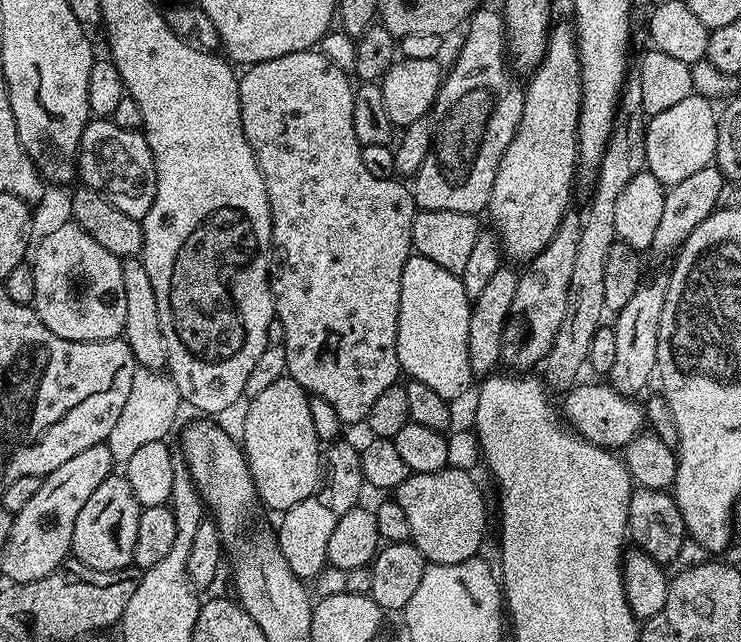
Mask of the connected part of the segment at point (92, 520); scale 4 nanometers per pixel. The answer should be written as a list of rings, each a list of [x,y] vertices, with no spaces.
[[[122,474],[107,476],[102,486],[90,494],[86,506],[82,506],[78,514],[78,522],[74,522],[71,555],[94,570],[117,572],[119,568],[129,567],[134,554],[134,541],[138,539],[140,510],[128,479]]]

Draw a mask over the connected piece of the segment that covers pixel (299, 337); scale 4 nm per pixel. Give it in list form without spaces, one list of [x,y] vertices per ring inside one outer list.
[[[309,50],[306,52],[295,52],[294,54],[282,54],[282,58],[270,58],[266,62],[258,62],[243,69],[240,81],[240,113],[242,114],[242,130],[246,134],[246,142],[250,142],[250,150],[254,154],[254,158],[260,167],[262,178],[266,182],[266,194],[270,198],[270,214],[272,215],[272,247],[275,255],[280,255],[280,269],[275,269],[274,279],[271,281],[272,295],[274,297],[274,316],[282,322],[285,330],[285,340],[283,342],[286,350],[286,366],[288,367],[287,375],[291,376],[294,382],[298,382],[304,387],[304,391],[330,402],[330,406],[334,406],[334,410],[338,413],[341,425],[348,424],[363,425],[367,421],[370,410],[374,407],[374,402],[378,402],[378,398],[382,395],[382,390],[390,390],[401,379],[400,363],[398,362],[398,350],[396,343],[398,342],[398,306],[400,305],[400,287],[402,286],[402,266],[406,266],[408,257],[413,255],[412,246],[412,223],[418,211],[416,200],[412,196],[412,189],[407,183],[401,182],[399,179],[393,178],[374,178],[374,174],[369,174],[366,165],[362,163],[362,146],[358,142],[358,138],[354,134],[354,84],[348,81],[348,76],[331,60],[328,56],[323,56],[320,50]]]

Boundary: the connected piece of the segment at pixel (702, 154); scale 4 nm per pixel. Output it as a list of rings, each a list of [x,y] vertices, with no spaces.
[[[697,92],[649,119],[647,130],[647,171],[661,184],[671,186],[690,178],[695,171],[709,167],[717,150],[717,109],[707,97]]]

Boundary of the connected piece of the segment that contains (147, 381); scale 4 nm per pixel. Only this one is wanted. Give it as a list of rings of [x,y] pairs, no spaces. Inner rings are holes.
[[[137,367],[134,383],[130,385],[130,395],[126,397],[126,406],[122,406],[122,414],[118,414],[118,422],[114,422],[114,430],[110,430],[106,441],[113,461],[123,466],[141,446],[159,440],[167,441],[168,431],[175,426],[180,408],[182,401],[178,386],[174,386],[171,376]]]

